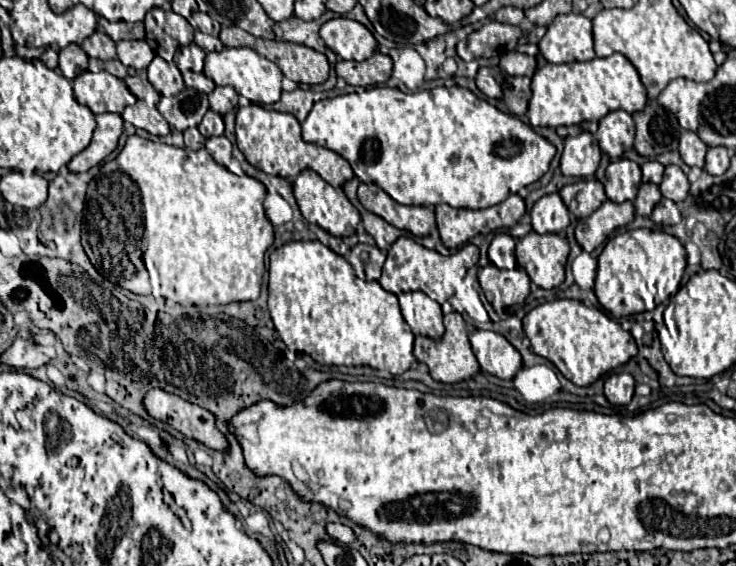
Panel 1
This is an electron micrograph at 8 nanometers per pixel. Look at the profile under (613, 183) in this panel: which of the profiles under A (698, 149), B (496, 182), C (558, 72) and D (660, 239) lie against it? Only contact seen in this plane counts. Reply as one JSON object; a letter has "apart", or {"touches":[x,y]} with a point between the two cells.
{"A":"apart","B":"apart","C":"apart","D":"apart"}

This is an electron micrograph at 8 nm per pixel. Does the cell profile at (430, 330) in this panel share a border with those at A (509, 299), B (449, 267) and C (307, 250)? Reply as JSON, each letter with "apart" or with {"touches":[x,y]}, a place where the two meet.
{"A":"apart","B":{"touches":[424,293]},"C":{"touches":[403,317]}}

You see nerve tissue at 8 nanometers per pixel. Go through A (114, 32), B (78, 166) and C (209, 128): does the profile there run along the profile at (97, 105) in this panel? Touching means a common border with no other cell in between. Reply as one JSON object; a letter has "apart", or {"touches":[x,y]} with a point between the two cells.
{"A":"apart","B":{"touches":[109,111]},"C":"apart"}

